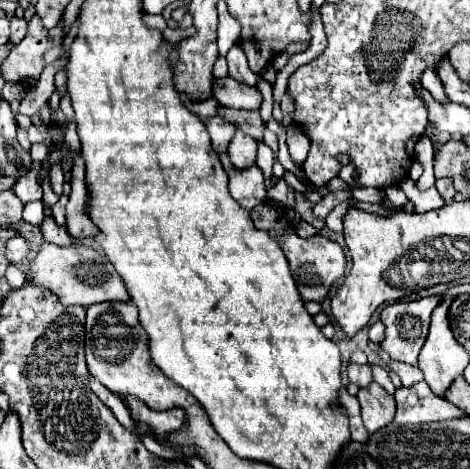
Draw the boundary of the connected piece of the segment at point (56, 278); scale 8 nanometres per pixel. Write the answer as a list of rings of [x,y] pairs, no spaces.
[[[43,243],[37,255],[29,261],[29,273],[27,279],[35,287],[45,287],[51,293],[59,297],[63,305],[93,305],[103,301],[127,301],[127,287],[121,279],[121,275],[111,267],[109,259],[85,245],[69,245],[59,247],[53,243]]]

